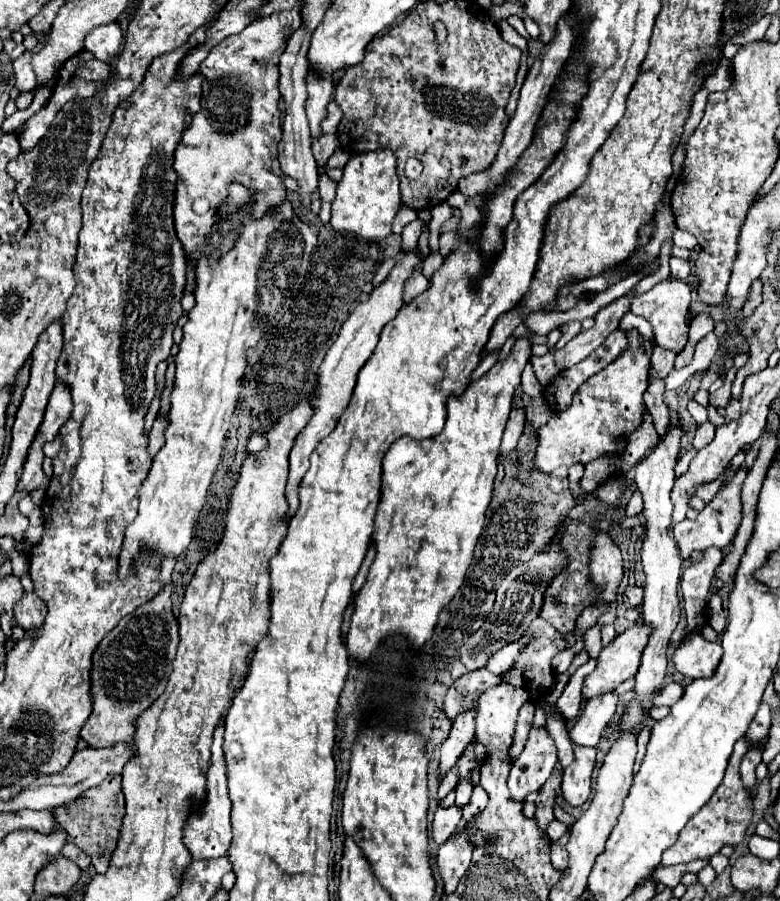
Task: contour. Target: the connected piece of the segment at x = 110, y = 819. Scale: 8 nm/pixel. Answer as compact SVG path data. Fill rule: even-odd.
M119 775L107 777L101 785L85 791L77 803L61 805L61 807L53 809L53 815L69 831L71 843L75 843L79 849L83 849L91 857L93 869L97 873L105 873L109 867L111 853L117 847L119 829L121 829L121 823L125 817L125 799L123 799L123 791L121 791L121 777Z

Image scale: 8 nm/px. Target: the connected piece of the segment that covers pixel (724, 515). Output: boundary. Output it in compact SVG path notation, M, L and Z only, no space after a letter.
M739 467L735 471L735 475L729 479L729 483L717 491L717 495L705 505L705 509L699 513L699 517L695 521L685 519L685 521L675 525L673 535L675 535L675 541L679 545L681 557L689 557L691 551L695 551L695 549L701 549L701 551L705 551L709 547L723 549L733 541L737 527L741 523L741 499L739 499L739 495L741 495L741 485L743 485L745 477L747 477L747 469Z

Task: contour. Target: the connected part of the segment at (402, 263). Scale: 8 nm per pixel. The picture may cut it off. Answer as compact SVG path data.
M415 251L413 255L405 257L405 259L399 259L397 265L391 269L391 273L387 275L387 279L375 287L369 295L369 299L365 303L359 303L355 307L355 311L349 315L349 319L343 323L341 331L339 331L339 337L337 341L329 347L321 367L319 367L319 375L317 375L317 403L315 403L315 415L311 417L311 421L307 423L307 427L301 431L301 435L295 439L295 445L291 449L291 457L289 457L289 463L291 463L291 471L289 471L289 483L287 483L287 499L289 499L289 517L295 515L297 511L297 505L299 505L299 497L297 497L297 487L303 479L303 475L307 473L309 469L309 455L313 453L313 449L317 447L317 443L327 437L341 413L347 409L349 405L349 399L351 399L351 393L353 393L353 387L355 387L355 381L357 381L357 373L359 369L365 365L365 361L371 357L377 341L379 341L379 333L381 329L397 315L397 311L401 309L403 305L403 283L405 279L411 275L411 271L419 265L419 251Z

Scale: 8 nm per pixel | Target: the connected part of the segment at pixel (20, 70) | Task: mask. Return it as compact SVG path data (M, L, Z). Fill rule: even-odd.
M43 35L43 37L39 37L39 45L33 49L33 51L27 51L25 55L21 55L19 59L15 59L13 61L13 73L15 73L15 79L17 79L17 89L19 91L31 91L33 87L35 87L35 73L33 73L33 69L31 69L31 55L33 53L37 53L39 49L41 49L41 45L47 41L47 35Z

